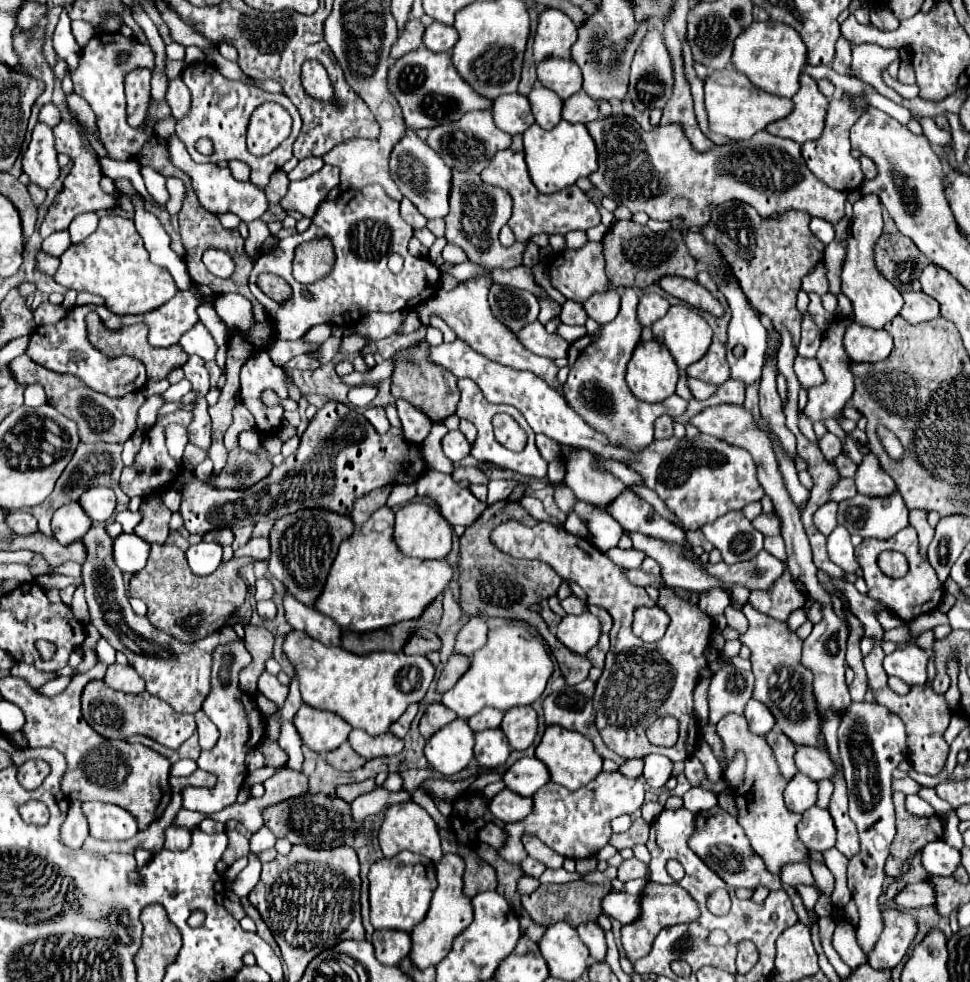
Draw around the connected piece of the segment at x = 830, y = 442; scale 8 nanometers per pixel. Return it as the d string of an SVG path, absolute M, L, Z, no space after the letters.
M825 434L821 440L819 440L819 448L823 452L823 456L827 458L829 464L835 462L835 458L839 456L839 438L835 434Z

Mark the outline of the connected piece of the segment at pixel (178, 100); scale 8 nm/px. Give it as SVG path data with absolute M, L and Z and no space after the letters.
M181 77L169 80L167 102L169 102L171 114L175 116L177 120L189 112L191 95Z

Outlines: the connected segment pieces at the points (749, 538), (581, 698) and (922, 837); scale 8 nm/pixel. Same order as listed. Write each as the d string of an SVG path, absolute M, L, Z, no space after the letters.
M729 512L705 524L701 532L721 552L727 564L749 560L763 550L763 534L751 526L743 512Z
M583 680L575 686L565 686L561 692L553 692L545 698L543 710L545 710L545 722L547 724L557 724L563 726L565 730L575 730L581 732L583 736L591 738L595 744L595 750L603 758L615 760L619 766L625 764L627 760L611 752L601 736L599 730L595 728L595 710L593 710L593 692L595 692L595 682Z
M893 792L897 812L897 836L891 844L891 854L885 862L885 874L901 878L913 860L913 854L933 840L943 838L943 822L937 816L919 818L905 810L905 794Z

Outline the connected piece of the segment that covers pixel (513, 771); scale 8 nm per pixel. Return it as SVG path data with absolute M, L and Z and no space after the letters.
M521 758L503 774L505 786L521 796L533 796L549 780L551 774L539 758Z

